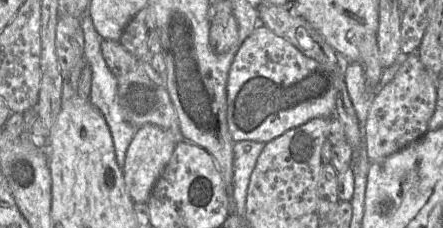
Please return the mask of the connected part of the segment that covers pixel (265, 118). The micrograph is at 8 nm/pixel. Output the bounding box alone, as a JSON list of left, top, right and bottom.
[227,24,335,143]

